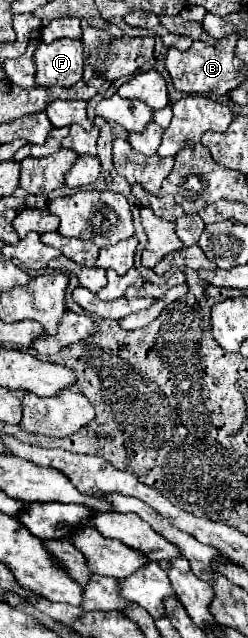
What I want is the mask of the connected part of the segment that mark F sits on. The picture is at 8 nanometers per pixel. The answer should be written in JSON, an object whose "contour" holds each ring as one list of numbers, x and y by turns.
{"contour":[[81,41,39,43,35,51,37,83,43,87,71,87,83,77,83,45]]}

